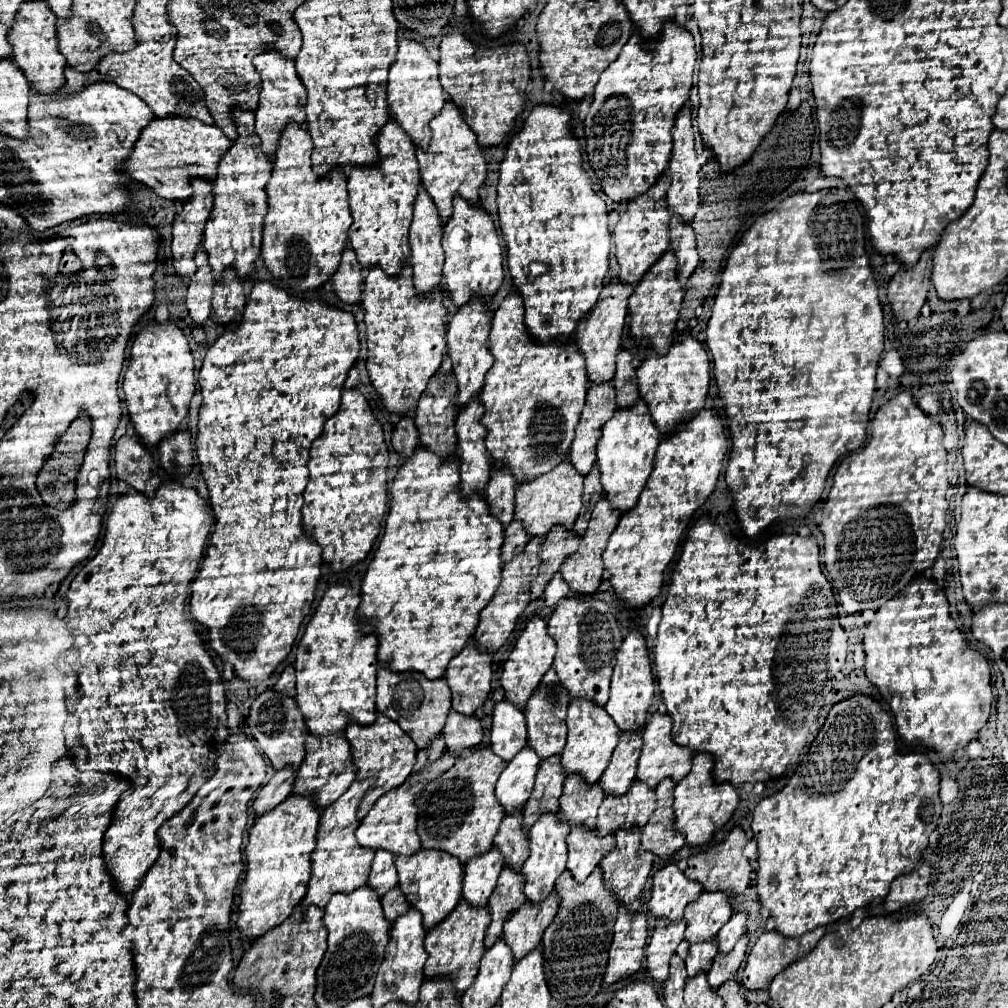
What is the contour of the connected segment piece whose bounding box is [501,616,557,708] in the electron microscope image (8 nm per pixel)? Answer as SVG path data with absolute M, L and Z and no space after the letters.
M533 616L525 630L521 632L521 636L517 638L513 650L509 652L509 658L503 664L503 674L501 674L501 686L505 690L505 696L511 698L513 702L517 702L519 708L525 708L527 698L531 696L531 692L535 690L535 686L541 682L541 676L547 672L547 668L553 664L553 656L555 656L555 640L551 638L549 630L547 630L547 622L541 616Z

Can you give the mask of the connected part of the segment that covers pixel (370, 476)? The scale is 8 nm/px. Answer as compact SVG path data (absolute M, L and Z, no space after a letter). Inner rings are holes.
M311 454L309 458L309 484L303 494L305 504L301 510L303 524L307 534L323 548L323 560L331 564L335 572L361 562L381 532L387 510L387 464L389 454Z

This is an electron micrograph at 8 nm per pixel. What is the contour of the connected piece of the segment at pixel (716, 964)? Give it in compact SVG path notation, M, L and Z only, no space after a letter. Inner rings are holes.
M745 932L743 938L739 938L739 942L733 946L731 952L727 954L717 954L711 962L711 968L707 972L707 978L711 982L711 986L719 988L727 978L733 978L735 972L739 970L743 958L745 958L745 952L747 952L747 944L749 944L749 934Z

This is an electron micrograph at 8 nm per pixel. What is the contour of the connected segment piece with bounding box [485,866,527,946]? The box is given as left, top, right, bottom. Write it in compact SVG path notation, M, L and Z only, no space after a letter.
M511 866L503 868L499 882L489 898L491 924L485 934L485 946L491 946L501 936L505 918L527 900L523 894L523 884L525 884L525 876L521 872L515 872Z

